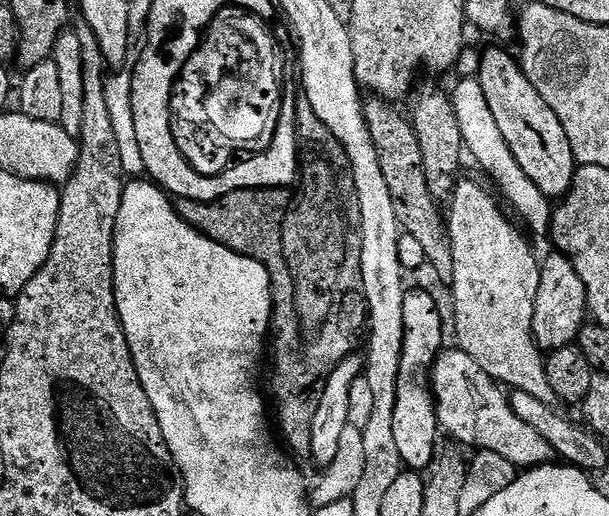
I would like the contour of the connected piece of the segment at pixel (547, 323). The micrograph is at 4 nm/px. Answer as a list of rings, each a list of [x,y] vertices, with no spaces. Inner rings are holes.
[[[552,251],[548,258],[539,262],[541,271],[541,283],[538,286],[537,305],[534,307],[534,319],[532,320],[532,333],[536,337],[536,344],[541,350],[551,351],[561,349],[573,344],[579,338],[581,329],[586,324],[589,316],[587,289],[575,270],[574,263],[563,253]]]

